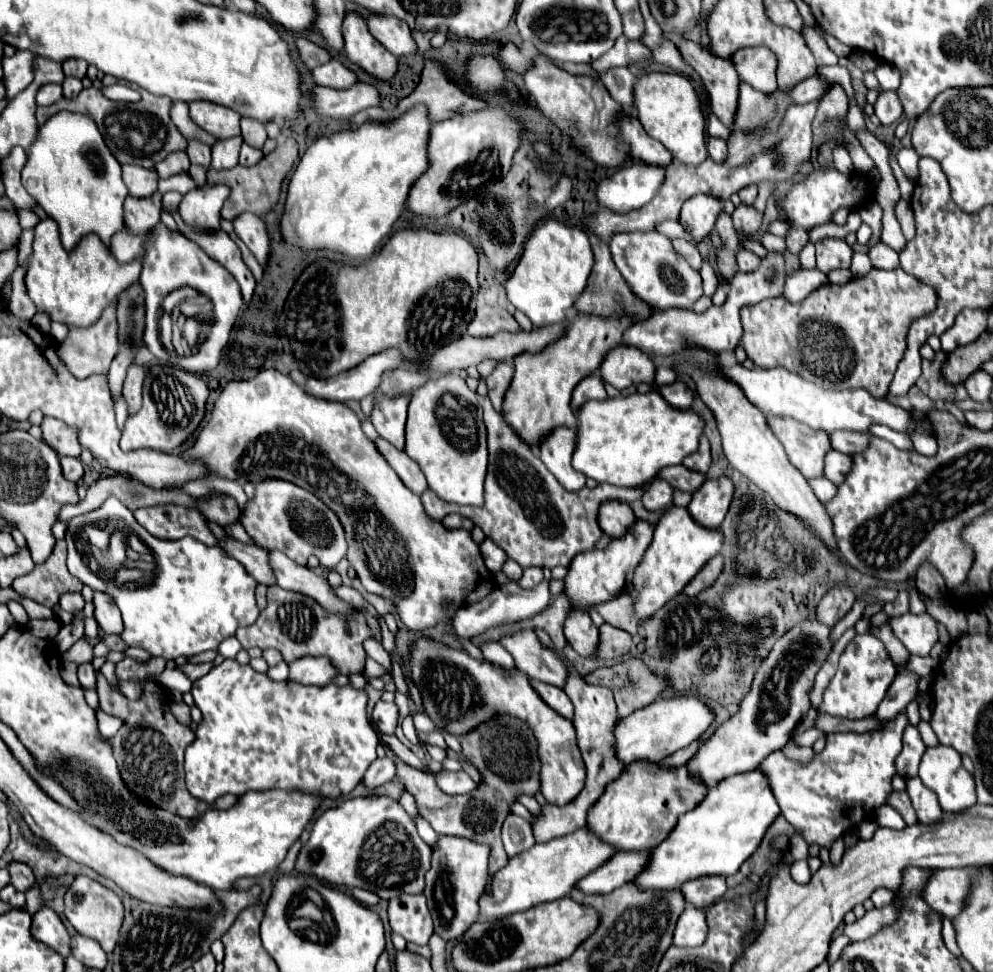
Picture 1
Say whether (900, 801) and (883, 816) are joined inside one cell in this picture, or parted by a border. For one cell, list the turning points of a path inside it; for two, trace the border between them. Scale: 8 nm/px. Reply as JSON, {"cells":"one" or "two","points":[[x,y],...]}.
{"cells":"two","points":[[886,803],[889,806],[895,808],[895,810],[899,812],[899,814],[903,817],[903,820],[907,824]]}

